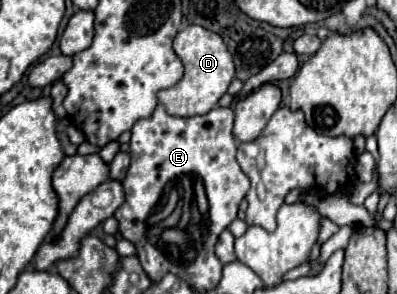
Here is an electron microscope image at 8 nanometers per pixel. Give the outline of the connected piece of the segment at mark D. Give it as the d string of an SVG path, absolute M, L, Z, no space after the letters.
M192 24L176 34L174 52L178 54L178 58L184 64L184 76L172 88L160 90L156 94L158 102L164 104L168 114L180 116L180 118L190 118L190 116L210 112L218 104L222 94L226 94L226 90L234 78L234 60L228 52L226 44L222 42L222 38L216 32L210 32L202 26Z

